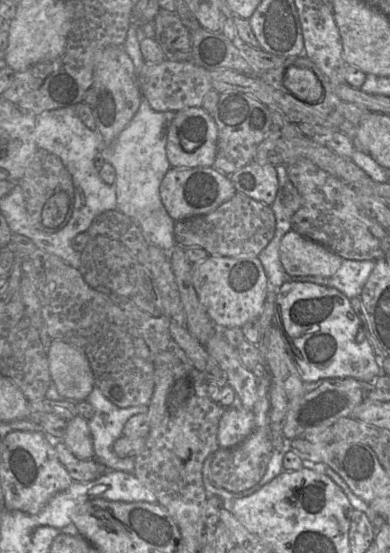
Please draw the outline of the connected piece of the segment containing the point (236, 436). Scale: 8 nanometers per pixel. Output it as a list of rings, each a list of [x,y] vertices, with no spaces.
[[[243,406],[226,407],[219,421],[220,449],[237,446],[255,430],[255,415]]]

